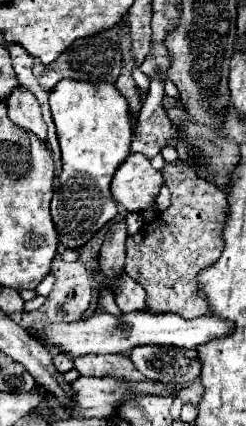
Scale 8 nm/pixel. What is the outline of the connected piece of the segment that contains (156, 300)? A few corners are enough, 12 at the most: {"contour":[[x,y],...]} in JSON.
{"contour":[[167,165],[173,205],[127,239],[147,307],[211,313],[197,273],[223,251],[227,197]]}

